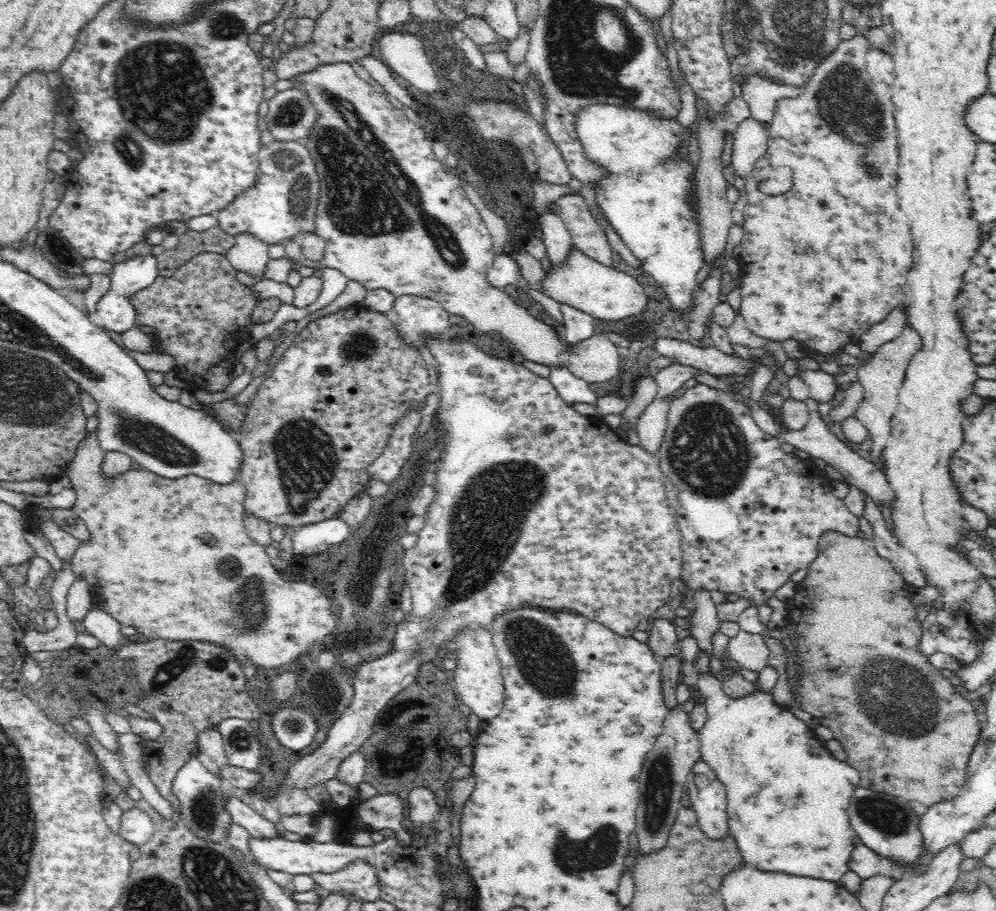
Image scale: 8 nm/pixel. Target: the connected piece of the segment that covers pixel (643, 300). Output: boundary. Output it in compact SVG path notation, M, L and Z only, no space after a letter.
M572 248L562 264L556 264L547 270L541 281L541 291L560 305L568 305L580 310L603 324L621 324L631 316L640 318L640 314L650 304L644 288L635 278L623 271L604 266L581 250Z

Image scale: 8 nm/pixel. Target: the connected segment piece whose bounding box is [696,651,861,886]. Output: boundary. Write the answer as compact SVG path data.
M701 651L700 657L698 658L698 661L696 663L697 670L697 681L698 681L698 688L700 688L700 699L702 705L708 707L708 713L707 713L707 721L706 724L702 727L702 730L696 731L696 741L699 741L699 759L697 762L706 762L706 764L709 764L718 775L718 778L721 780L721 784L723 784L724 789L727 790L727 816L728 816L728 824L729 824L729 832L731 833L731 836L735 838L735 840L738 842L739 850L741 850L741 854L743 854L743 857L745 858L745 862L748 862L750 866L753 868L756 868L761 871L780 871L780 873L784 874L790 874L790 875L800 875L800 877L814 877L814 878L820 878L824 879L824 881L833 882L836 883L836 885L843 886L843 883L841 883L841 880L843 879L843 876L847 873L852 871L851 866L849 864L851 863L851 854L852 850L855 849L856 845L859 845L861 840L859 836L854 836L854 832L850 830L850 818L848 818L848 804L850 804L850 798L852 798L852 794L854 794L854 790L860 786L860 772L858 770L854 770L854 768L851 765L848 765L848 763L841 762L840 760L837 760L836 758L832 757L830 755L830 751L825 746L824 742L820 740L815 733L810 731L808 729L808 726L798 719L794 713L791 713L788 708L784 708L783 706L779 706L776 701L774 701L774 697L772 697L772 693L765 693L764 691L754 691L752 694L749 694L748 696L743 696L742 698L730 698L728 695L725 694L724 689L722 688L722 683L720 680L716 679L712 673L711 668L711 660L704 651Z

